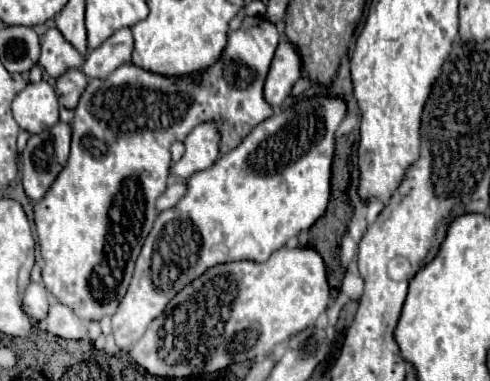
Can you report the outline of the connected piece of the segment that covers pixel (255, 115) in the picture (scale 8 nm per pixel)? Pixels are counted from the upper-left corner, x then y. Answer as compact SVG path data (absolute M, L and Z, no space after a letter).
M246 17L242 27L238 31L230 31L228 33L228 47L224 49L222 57L218 59L218 63L210 69L206 69L196 81L188 81L188 79L178 79L178 81L172 81L170 77L162 77L162 75L154 75L154 73L148 73L132 63L126 63L122 67L118 67L106 81L102 79L90 79L88 81L88 87L86 91L82 93L80 97L80 103L74 111L74 123L72 123L72 151L70 151L70 157L68 157L68 163L66 167L60 171L60 175L56 177L56 181L52 183L52 187L48 189L48 193L44 195L44 199L40 203L34 203L34 223L36 223L36 233L38 233L38 241L40 241L40 253L42 253L42 259L44 259L44 269L42 269L42 281L48 289L48 293L62 305L70 307L80 319L84 321L100 321L102 317L112 317L118 303L122 301L126 289L128 289L128 283L132 279L132 271L134 271L134 263L136 263L136 257L142 249L142 243L144 239L148 237L152 225L154 225L154 219L158 217L158 211L154 207L156 199L164 193L166 189L166 179L168 179L168 169L170 169L170 145L174 141L182 141L196 125L200 123L208 123L208 121L216 121L220 125L220 137L222 137L222 155L226 151L232 151L234 147L238 147L238 143L242 143L242 139L258 125L262 123L262 119L268 119L274 111L272 107L264 101L264 95L262 95L262 89L264 89L264 79L266 79L266 73L268 73L268 67L272 63L272 57L274 57L274 51L276 51L276 45L278 45L278 39L280 39L280 33L276 29L276 25L272 25L270 21L266 21L264 17Z

